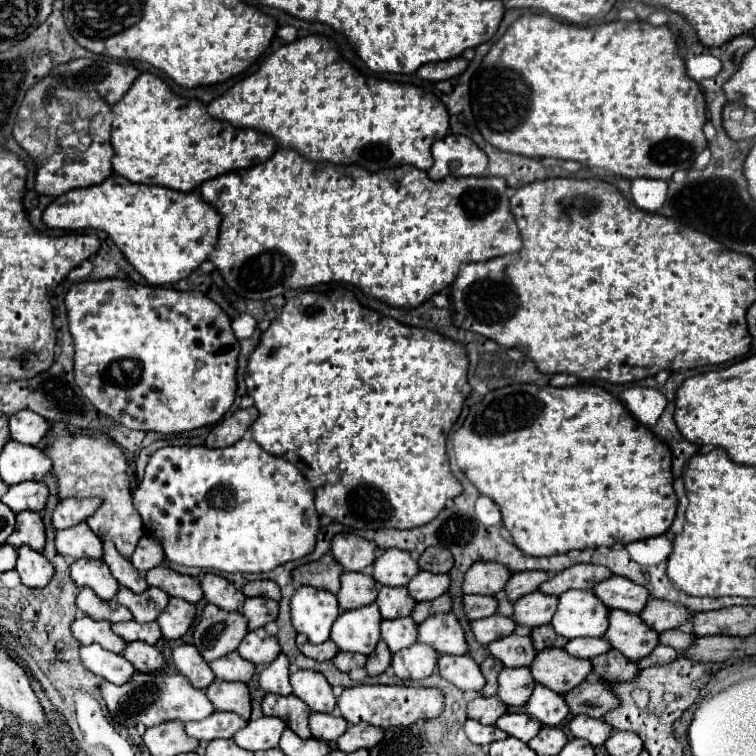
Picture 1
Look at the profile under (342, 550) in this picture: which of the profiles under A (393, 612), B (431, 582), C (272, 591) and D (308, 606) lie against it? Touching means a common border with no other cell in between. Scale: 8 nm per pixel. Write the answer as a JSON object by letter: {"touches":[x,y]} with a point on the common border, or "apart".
{"A":"apart","B":"apart","C":"apart","D":"apart"}

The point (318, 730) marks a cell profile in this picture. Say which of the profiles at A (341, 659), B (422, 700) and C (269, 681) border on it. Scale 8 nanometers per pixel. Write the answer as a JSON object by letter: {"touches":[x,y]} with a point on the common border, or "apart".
{"A":"apart","B":{"touches":[342,717]},"C":"apart"}

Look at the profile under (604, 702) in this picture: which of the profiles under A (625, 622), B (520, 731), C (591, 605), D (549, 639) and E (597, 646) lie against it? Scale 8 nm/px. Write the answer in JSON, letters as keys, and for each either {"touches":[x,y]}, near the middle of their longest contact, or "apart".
{"A":"apart","B":"apart","C":"apart","D":"apart","E":"apart"}

